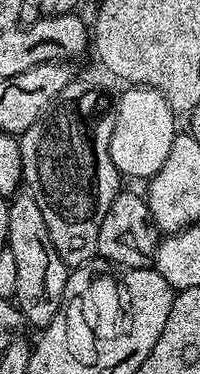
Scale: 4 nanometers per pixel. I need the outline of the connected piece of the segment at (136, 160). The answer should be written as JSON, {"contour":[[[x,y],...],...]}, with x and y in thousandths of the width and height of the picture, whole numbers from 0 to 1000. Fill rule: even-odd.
{"contour":[[[655,230],[630,243],[635,249],[585,267],[545,406],[600,473],[660,471],[675,481],[735,487],[760,471],[790,465],[790,457],[825,444],[830,425],[845,422],[850,396],[885,361],[885,342],[875,342],[885,305],[785,241]]]}

